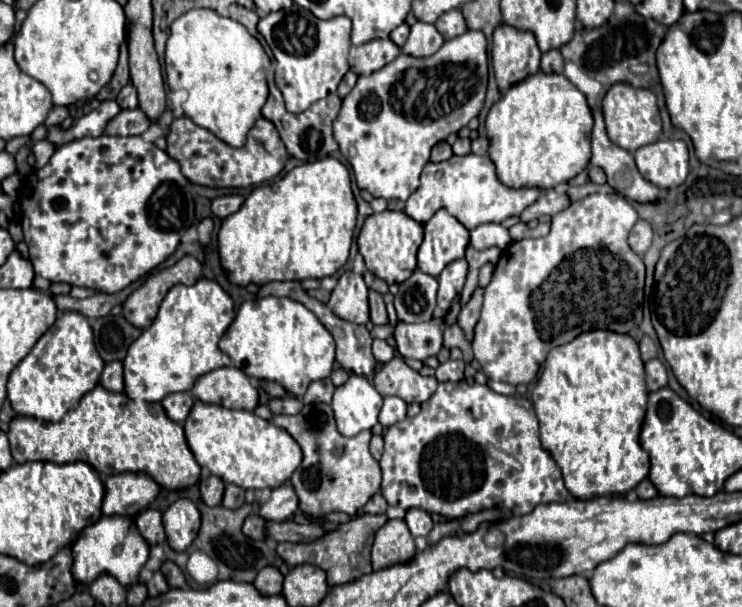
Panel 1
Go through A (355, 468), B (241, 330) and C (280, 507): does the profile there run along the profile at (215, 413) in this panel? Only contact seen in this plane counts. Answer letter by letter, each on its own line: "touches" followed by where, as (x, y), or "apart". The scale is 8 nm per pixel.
A: touches (295, 442)
B: apart
C: touches (278, 486)

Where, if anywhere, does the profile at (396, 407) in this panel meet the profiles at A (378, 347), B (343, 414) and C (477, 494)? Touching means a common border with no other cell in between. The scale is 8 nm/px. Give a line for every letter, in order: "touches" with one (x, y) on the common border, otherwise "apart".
A: apart
B: touches (379, 410)
C: touches (397, 422)

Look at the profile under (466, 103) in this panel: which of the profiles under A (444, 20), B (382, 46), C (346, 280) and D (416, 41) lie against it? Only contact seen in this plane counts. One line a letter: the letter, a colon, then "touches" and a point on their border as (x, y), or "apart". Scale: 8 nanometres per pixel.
A: touches (457, 36)
B: touches (380, 68)
C: apart
D: touches (423, 56)

